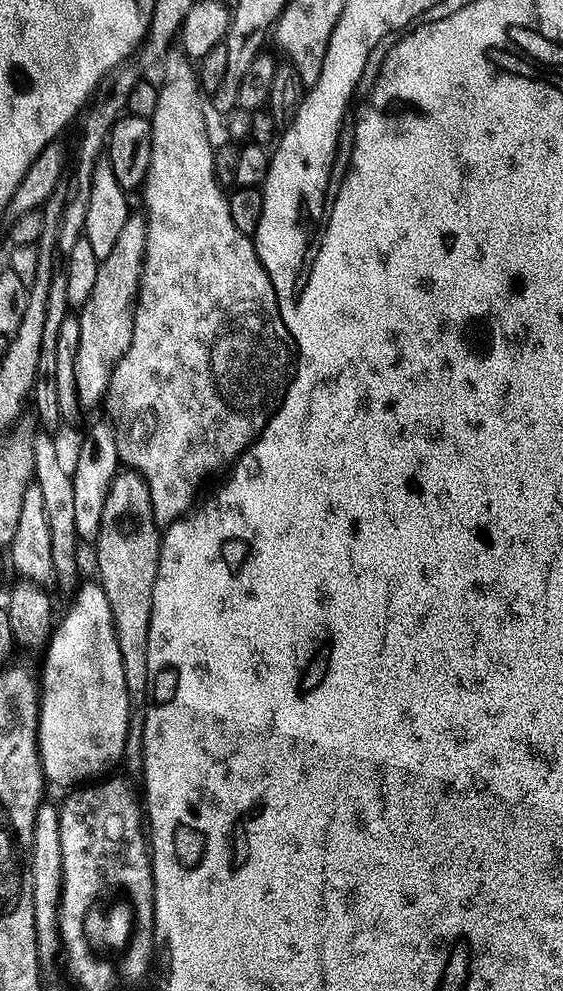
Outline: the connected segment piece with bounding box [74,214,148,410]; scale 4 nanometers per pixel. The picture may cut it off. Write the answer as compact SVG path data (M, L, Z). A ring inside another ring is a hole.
M129 215L118 242L114 242L110 254L100 261L98 274L94 278L94 290L90 298L79 309L78 354L74 366L74 382L78 386L78 402L81 409L88 410L103 401L112 371L117 362L126 354L130 338L134 334L136 296L140 292L140 275L146 250L148 221L143 215Z

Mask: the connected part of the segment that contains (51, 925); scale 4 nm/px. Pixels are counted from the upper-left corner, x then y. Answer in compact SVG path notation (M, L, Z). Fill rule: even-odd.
M43 803L35 818L34 846L31 852L31 880L34 886L35 942L41 967L48 968L63 949L60 937L60 902L62 878L62 842L59 809Z

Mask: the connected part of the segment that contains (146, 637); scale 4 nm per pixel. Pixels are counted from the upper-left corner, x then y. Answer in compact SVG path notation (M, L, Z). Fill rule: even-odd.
M121 470L116 473L114 482L106 494L106 506L102 508L100 532L96 535L96 572L98 583L110 602L110 614L114 618L114 630L118 638L118 650L122 650L122 670L126 670L126 690L132 704L132 715L128 718L128 741L124 747L123 763L128 763L132 772L139 773L144 767L144 713L150 699L150 685L146 670L146 646L150 646L150 614L154 602L154 582L158 574L158 558L162 539L161 525L156 523L150 502L150 490L138 473Z

